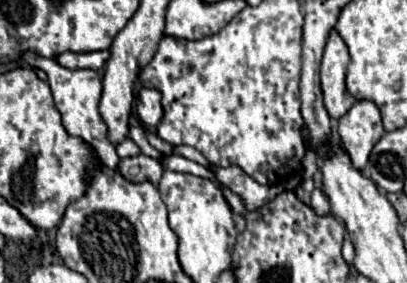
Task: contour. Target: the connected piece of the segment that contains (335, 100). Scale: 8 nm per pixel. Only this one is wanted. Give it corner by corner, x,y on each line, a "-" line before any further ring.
331,30
323,60
321,60
321,90
323,102
331,118
341,118
355,102
345,88
345,74
349,64
349,52
337,30

